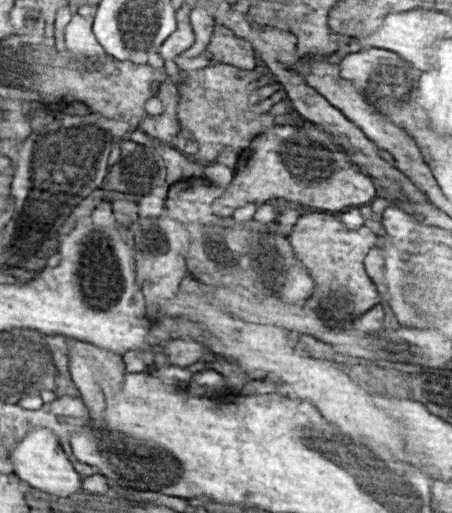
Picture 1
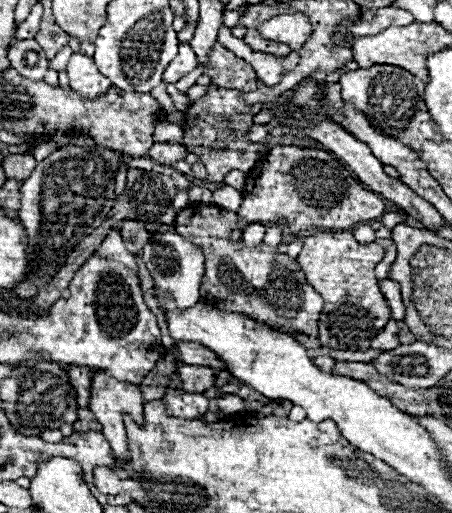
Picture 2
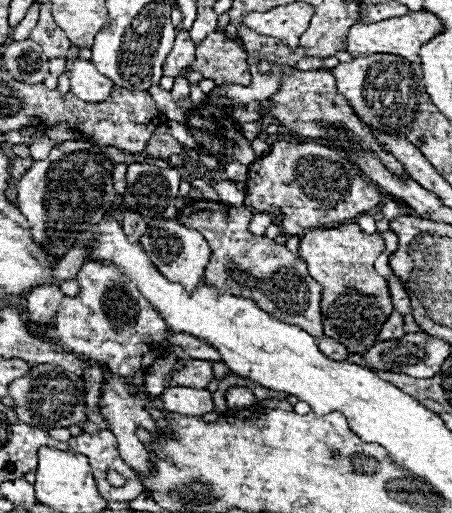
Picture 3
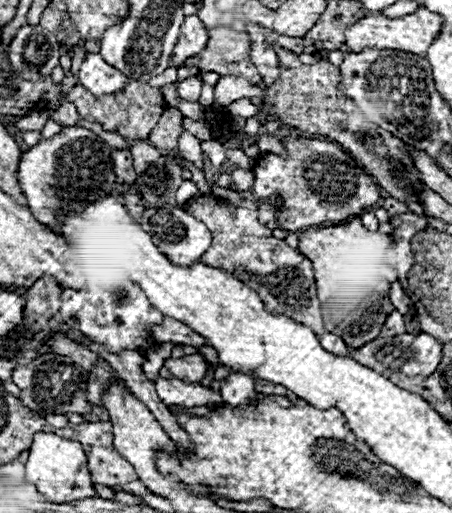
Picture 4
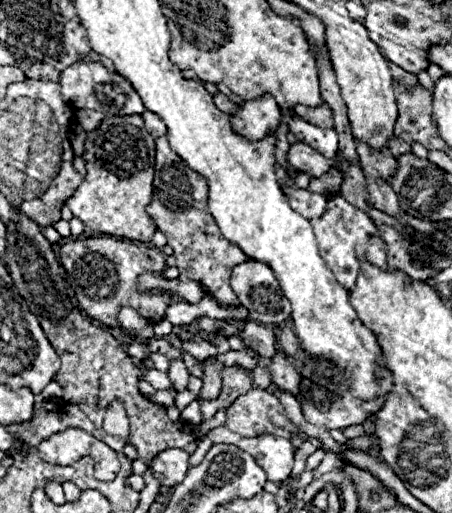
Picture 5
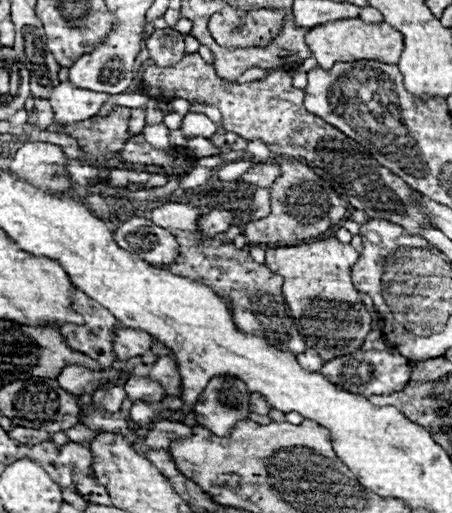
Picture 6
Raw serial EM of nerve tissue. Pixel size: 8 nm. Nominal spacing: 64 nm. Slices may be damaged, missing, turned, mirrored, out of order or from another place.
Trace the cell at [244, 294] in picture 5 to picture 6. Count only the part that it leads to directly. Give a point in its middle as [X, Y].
[138, 236]

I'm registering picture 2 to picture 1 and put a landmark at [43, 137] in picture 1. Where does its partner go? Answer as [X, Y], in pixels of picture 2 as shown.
[50, 169]

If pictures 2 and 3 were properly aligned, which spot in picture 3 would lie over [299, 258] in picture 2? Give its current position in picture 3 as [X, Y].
[302, 250]

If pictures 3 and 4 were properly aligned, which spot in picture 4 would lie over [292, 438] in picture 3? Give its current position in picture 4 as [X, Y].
[288, 432]

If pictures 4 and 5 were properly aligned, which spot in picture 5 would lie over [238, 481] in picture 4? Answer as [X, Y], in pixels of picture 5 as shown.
[295, 34]

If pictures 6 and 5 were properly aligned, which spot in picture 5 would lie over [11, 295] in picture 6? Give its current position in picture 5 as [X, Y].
[405, 299]

